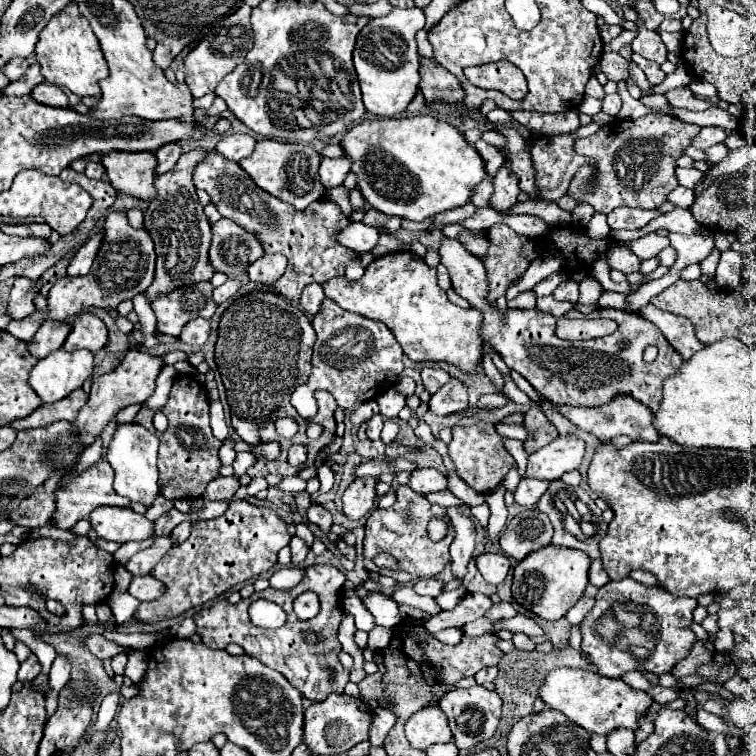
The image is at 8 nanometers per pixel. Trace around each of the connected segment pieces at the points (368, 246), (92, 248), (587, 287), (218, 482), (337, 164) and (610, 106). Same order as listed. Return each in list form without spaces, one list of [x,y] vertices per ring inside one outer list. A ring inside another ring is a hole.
[[[356,222],[356,224],[348,224],[344,230],[340,230],[336,240],[342,246],[362,254],[362,252],[370,252],[378,244],[378,236],[380,236],[380,232],[376,228],[364,226],[362,222]]]
[[[94,234],[86,244],[82,244],[80,250],[76,252],[76,256],[70,260],[68,276],[86,276],[100,244],[102,244],[102,234]]]
[[[592,276],[580,282],[580,302],[582,304],[598,304],[600,292],[602,292],[602,286]]]
[[[232,476],[228,478],[214,478],[212,482],[208,482],[202,498],[204,500],[232,500],[234,492],[240,488],[240,482]]]
[[[324,158],[318,174],[320,174],[322,186],[328,190],[328,188],[342,186],[348,172],[350,172],[350,160],[348,158]]]
[[[608,94],[604,100],[602,100],[602,112],[612,116],[612,118],[618,118],[618,112],[622,108],[622,100],[618,94]]]

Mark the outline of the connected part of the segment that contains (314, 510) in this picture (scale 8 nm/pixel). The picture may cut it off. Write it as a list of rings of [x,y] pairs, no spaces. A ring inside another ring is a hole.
[[[312,504],[308,510],[306,510],[306,516],[310,522],[318,524],[326,534],[330,534],[330,526],[332,526],[332,516],[326,508],[322,508],[320,504]]]

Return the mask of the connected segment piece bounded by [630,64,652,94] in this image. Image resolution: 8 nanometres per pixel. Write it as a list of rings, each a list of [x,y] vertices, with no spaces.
[[[632,64],[632,68],[630,68],[630,78],[632,78],[640,88],[642,88],[642,92],[644,92],[644,94],[648,94],[648,92],[650,92],[650,88],[652,88],[652,86],[650,86],[650,82],[646,80],[644,72],[642,72],[636,64]]]

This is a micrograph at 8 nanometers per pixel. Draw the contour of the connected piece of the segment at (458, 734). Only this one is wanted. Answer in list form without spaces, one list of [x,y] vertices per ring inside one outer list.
[[[484,686],[452,690],[440,700],[438,706],[448,716],[448,724],[450,724],[450,730],[454,734],[454,742],[460,750],[472,750],[480,742],[484,742],[496,734],[496,728],[500,722],[502,702],[500,702],[500,696],[496,692],[490,692]]]

